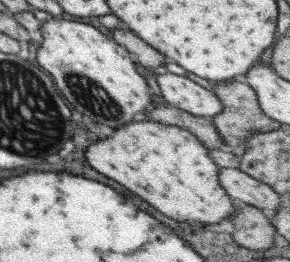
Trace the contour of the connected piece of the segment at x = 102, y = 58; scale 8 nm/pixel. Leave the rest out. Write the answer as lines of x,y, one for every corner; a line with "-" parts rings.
60,16
50,17
41,25
44,41
40,43
37,52
37,61
44,71
51,74
51,78
60,88
60,92
68,98
68,102
84,116
88,116
92,122
106,124
110,128
120,128
122,124
128,124
134,120
136,114
142,114
146,110
146,104
151,102
151,93
148,83
134,67
131,53
116,41
110,40
100,30
91,24
70,22

